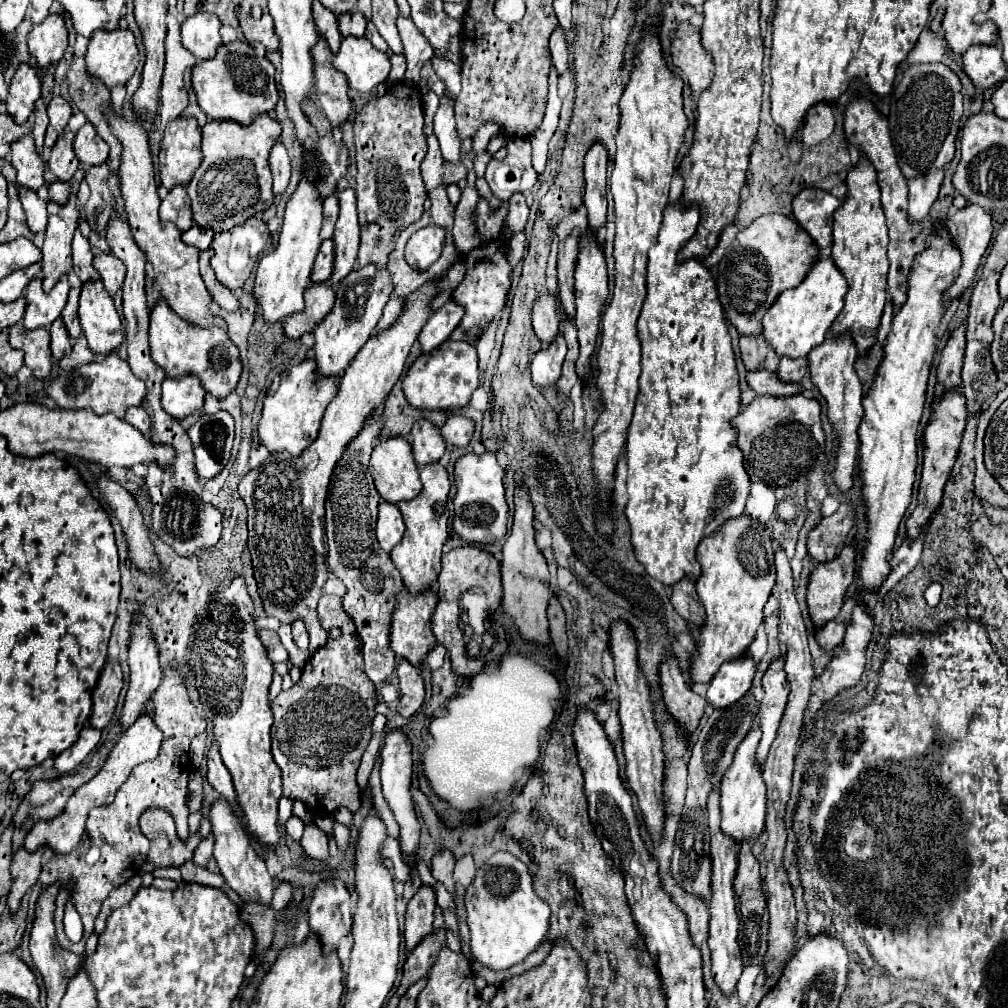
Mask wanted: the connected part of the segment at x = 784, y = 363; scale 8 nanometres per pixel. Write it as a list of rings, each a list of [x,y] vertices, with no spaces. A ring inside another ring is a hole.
[[[782,358],[780,360],[778,376],[786,382],[800,382],[806,372],[808,372],[808,358],[800,358],[800,360]]]

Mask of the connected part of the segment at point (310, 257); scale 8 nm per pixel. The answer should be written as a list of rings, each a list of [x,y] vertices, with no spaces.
[[[302,172],[298,188],[294,190],[294,194],[290,196],[286,204],[278,246],[272,254],[262,256],[262,260],[258,262],[258,270],[256,270],[258,276],[256,276],[254,296],[268,322],[284,320],[286,316],[304,310],[302,294],[310,284],[310,274],[312,274],[312,266],[316,260],[316,252],[320,250],[320,244],[322,244],[322,238],[320,238],[320,230],[324,222],[322,202],[324,198],[320,196],[316,182],[306,172]]]

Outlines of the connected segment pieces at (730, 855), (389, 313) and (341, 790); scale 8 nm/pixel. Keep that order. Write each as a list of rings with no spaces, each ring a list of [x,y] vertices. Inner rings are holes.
[[[712,790],[708,796],[708,828],[710,828],[710,854],[712,854],[712,898],[710,898],[710,950],[712,950],[712,978],[720,986],[726,996],[736,994],[738,980],[744,972],[742,950],[738,946],[738,914],[736,914],[736,900],[734,900],[734,876],[736,876],[736,842],[726,836],[720,828],[720,790]]]
[[[390,298],[390,302],[384,308],[384,316],[378,322],[374,334],[380,334],[380,332],[388,330],[392,324],[396,324],[396,320],[402,316],[402,312],[404,312],[404,298]]]
[[[322,596],[318,604],[318,616],[320,622],[332,622],[330,626],[342,628],[342,636],[338,640],[328,638],[326,646],[308,658],[306,666],[302,668],[302,678],[290,690],[282,690],[272,700],[272,754],[282,770],[284,796],[302,800],[312,816],[326,816],[334,814],[340,806],[346,806],[350,812],[360,808],[360,786],[356,782],[356,770],[372,736],[372,720],[376,716],[376,688],[364,672],[356,628],[344,614],[340,596]]]

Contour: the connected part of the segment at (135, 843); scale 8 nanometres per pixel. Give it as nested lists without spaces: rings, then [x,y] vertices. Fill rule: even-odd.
[[[168,670],[162,676],[162,684],[154,692],[154,720],[156,726],[162,730],[164,740],[160,746],[160,754],[152,762],[144,762],[136,766],[130,774],[130,778],[118,788],[114,802],[94,808],[86,822],[86,832],[80,840],[80,844],[70,854],[56,854],[52,856],[44,866],[40,874],[42,886],[52,884],[56,880],[70,880],[74,886],[62,888],[56,898],[56,938],[60,946],[76,952],[78,956],[84,956],[84,944],[88,936],[94,932],[94,920],[98,916],[102,900],[108,896],[108,892],[124,882],[128,882],[132,876],[140,872],[140,866],[148,858],[150,840],[140,832],[138,818],[148,806],[160,806],[166,808],[176,822],[176,834],[180,840],[186,840],[190,836],[188,830],[188,776],[190,776],[190,742],[194,736],[202,734],[206,730],[206,718],[202,712],[190,702],[188,690],[184,686],[184,680],[178,672]],[[70,900],[82,918],[84,924],[84,936],[78,944],[72,944],[64,934],[64,906]]]

